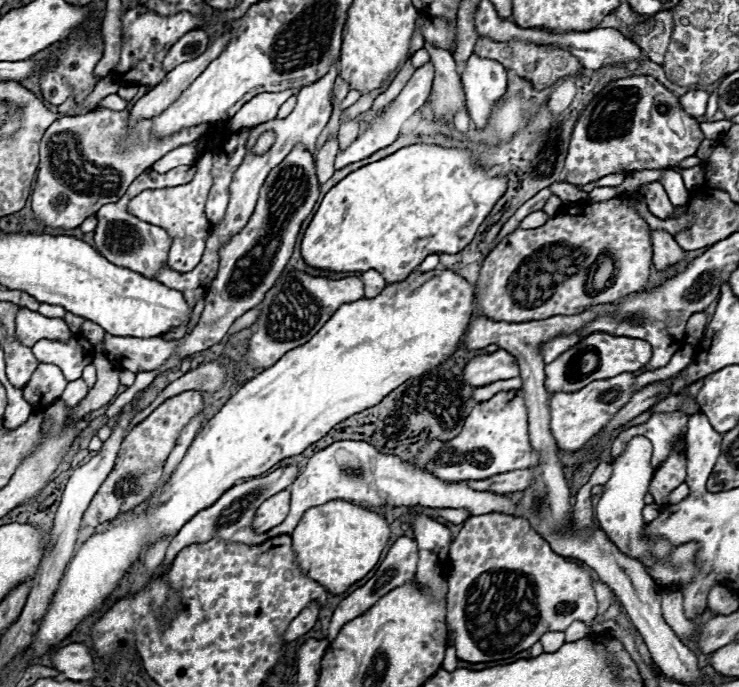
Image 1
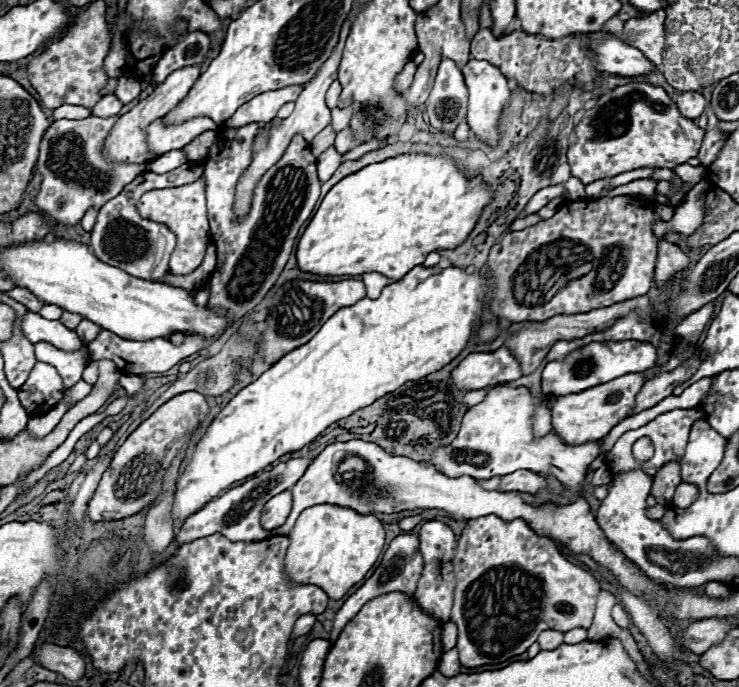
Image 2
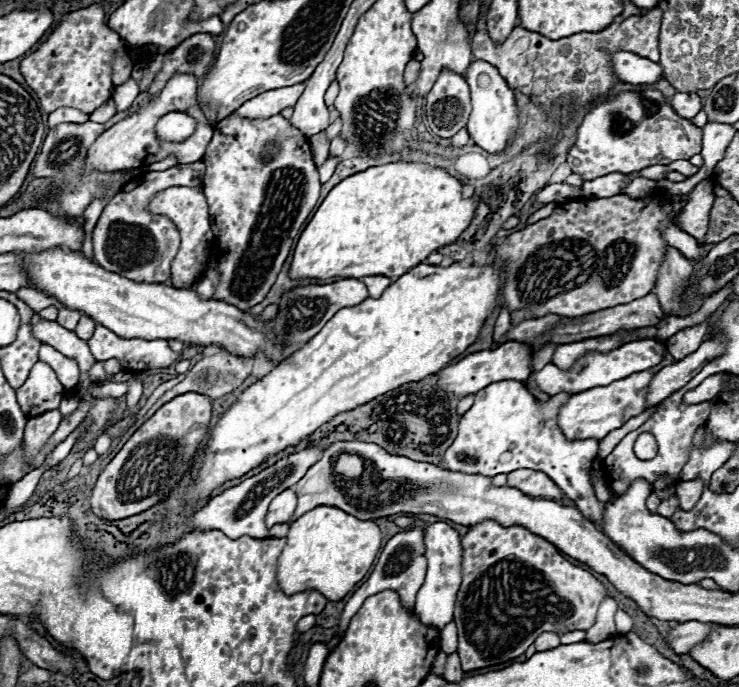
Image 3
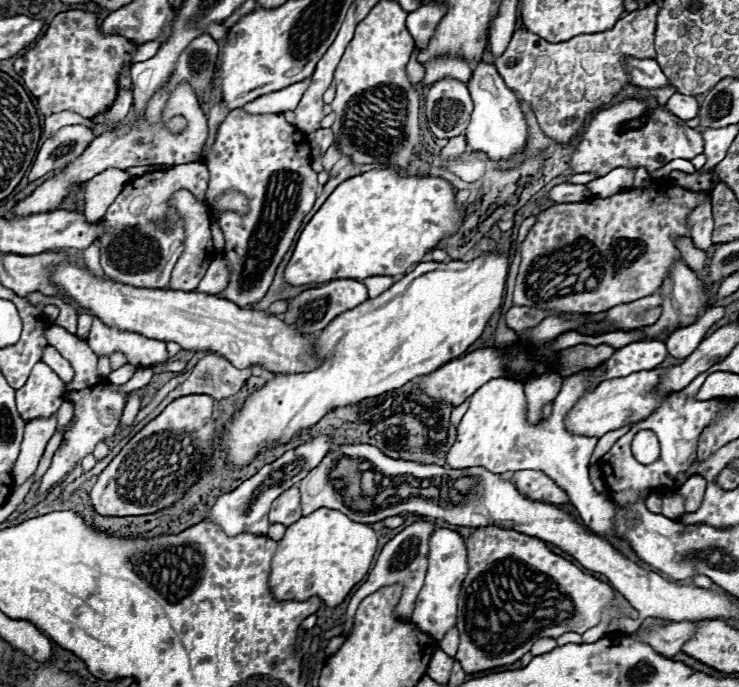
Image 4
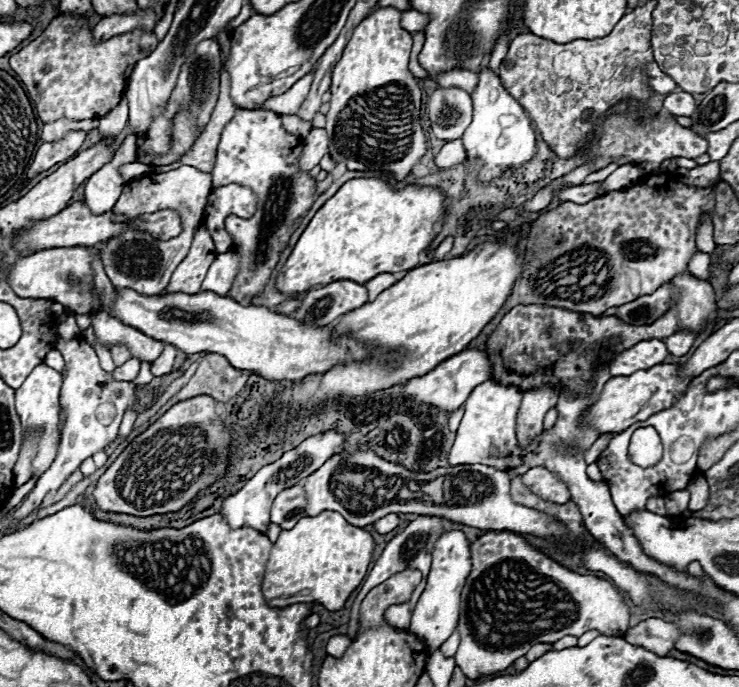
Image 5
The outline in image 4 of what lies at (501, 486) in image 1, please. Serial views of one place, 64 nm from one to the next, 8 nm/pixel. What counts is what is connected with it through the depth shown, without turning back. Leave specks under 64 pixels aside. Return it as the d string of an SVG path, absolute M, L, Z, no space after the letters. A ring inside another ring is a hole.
M528 470L528 472L516 472L512 476L512 482L520 492L528 494L534 500L544 500L550 504L566 504L568 494L544 472L540 470Z

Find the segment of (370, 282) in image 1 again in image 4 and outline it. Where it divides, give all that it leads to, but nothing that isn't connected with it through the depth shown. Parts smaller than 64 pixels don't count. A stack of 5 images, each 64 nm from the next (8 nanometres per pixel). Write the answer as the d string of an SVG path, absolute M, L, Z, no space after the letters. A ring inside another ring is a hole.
M398 274L396 276L372 276L372 278L366 278L364 284L368 288L368 296L370 298L376 298L380 296L380 292L388 290L394 282L397 282L403 277L403 274Z

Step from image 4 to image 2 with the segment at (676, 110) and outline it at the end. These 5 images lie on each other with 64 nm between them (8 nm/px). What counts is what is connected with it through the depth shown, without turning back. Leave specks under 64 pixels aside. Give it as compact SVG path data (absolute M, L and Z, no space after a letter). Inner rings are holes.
M682 92L682 94L676 94L674 98L678 110L682 116L686 118L698 118L704 108L706 108L706 98L700 94L700 92Z

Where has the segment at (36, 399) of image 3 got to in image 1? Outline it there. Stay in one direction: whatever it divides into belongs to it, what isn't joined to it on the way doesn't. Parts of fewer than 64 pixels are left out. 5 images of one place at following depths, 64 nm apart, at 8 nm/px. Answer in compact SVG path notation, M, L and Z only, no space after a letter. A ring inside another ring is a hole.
M38 364L36 372L28 380L28 384L22 388L24 400L32 406L34 412L44 412L48 404L54 404L60 394L66 388L66 380L54 364Z

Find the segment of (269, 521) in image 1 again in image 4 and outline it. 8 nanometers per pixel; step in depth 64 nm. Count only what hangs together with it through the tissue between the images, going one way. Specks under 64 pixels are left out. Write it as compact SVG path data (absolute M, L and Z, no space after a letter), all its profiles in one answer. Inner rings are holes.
M292 486L290 490L282 492L270 510L270 522L272 524L284 524L284 526L292 526L298 518L302 518L300 512L300 490L296 486Z

